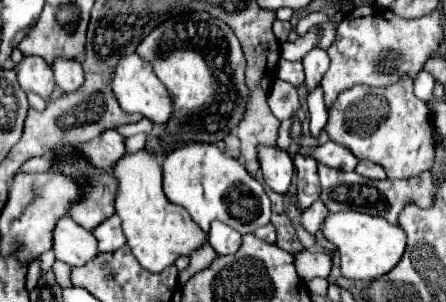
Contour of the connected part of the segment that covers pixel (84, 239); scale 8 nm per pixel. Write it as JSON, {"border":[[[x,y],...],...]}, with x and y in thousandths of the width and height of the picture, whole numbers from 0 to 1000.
{"border":[[[137,722],[137,735],[128,735],[119,801],[128,861],[159,881],[186,881],[222,841],[213,781],[182,755],[164,722]]]}

